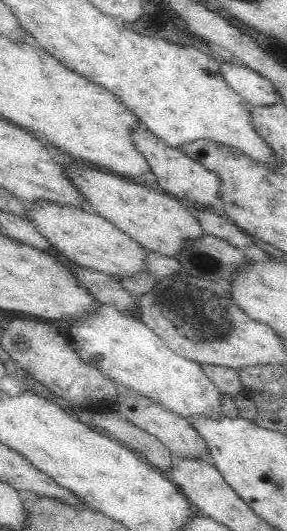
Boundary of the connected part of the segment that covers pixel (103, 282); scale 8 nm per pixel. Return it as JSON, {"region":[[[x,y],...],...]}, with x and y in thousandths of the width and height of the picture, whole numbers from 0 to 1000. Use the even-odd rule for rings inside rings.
{"region":[[[251,497],[247,505],[300,542],[321,548],[324,556],[362,574],[390,574],[415,589],[456,593],[467,599],[491,595],[491,569],[484,559],[446,550],[415,527],[355,512],[321,507],[296,507]]]}

